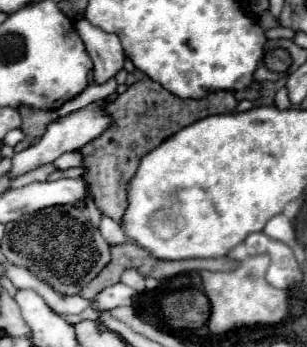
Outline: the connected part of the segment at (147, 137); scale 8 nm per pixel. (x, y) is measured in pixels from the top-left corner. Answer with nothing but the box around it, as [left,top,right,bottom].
[79,79,237,223]

